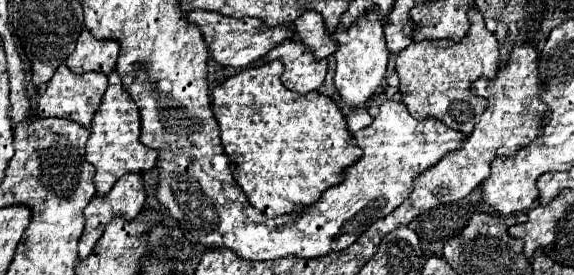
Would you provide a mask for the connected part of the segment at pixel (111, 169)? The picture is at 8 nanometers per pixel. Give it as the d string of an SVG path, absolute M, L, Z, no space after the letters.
M117 71L109 73L109 87L103 95L101 105L95 111L93 123L91 123L91 137L87 141L87 161L97 169L95 173L95 187L97 195L107 195L115 181L125 175L125 173L145 173L155 167L157 161L157 151L151 147L145 147L139 141L139 129L141 129L141 119L139 119L139 109L133 103L131 95L123 89L121 77Z

